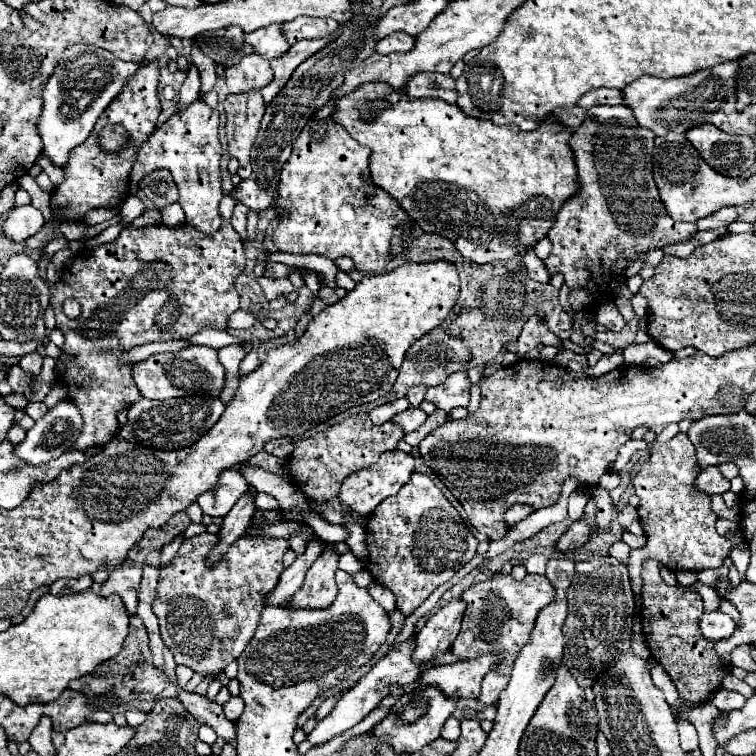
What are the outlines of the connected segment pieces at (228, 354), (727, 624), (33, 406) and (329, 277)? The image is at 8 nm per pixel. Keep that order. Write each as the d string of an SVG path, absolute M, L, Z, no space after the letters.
M235 344L235 346L225 346L219 350L219 360L225 364L227 370L227 380L225 380L225 388L221 392L221 402L227 406L239 386L239 362L245 358L245 350L243 346Z
M717 608L713 612L705 612L705 616L699 620L699 628L705 638L716 642L729 638L735 631L736 624L731 616L727 616Z
M29 402L25 408L25 414L31 416L35 422L41 420L45 416L45 412L47 412L47 406L43 402Z
M275 252L273 256L269 256L269 263L282 263L292 268L306 268L311 271L322 273L324 275L326 285L331 288L337 288L336 275L339 269L332 260L324 256L315 254L309 255L292 255L282 252Z

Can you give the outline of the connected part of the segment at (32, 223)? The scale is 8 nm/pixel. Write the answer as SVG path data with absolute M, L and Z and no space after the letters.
M29 206L13 208L7 220L3 222L3 234L13 242L23 242L25 238L31 238L39 228L45 224L45 218L41 210Z

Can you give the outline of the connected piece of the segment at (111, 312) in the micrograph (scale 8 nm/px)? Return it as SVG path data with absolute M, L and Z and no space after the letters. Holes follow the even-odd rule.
M225 196L219 204L219 212L225 222L211 236L199 234L195 228L187 224L179 228L167 228L163 224L147 228L127 226L121 230L117 240L93 250L77 252L73 264L69 268L63 268L51 302L57 318L57 328L61 328L61 332L65 334L65 344L61 352L71 356L71 360L57 364L55 386L61 384L67 390L67 398L79 408L83 416L83 430L77 442L73 444L73 450L85 452L97 444L107 444L119 430L117 414L143 398L133 382L135 364L119 362L125 352L149 342L189 338L203 328L223 330L227 328L229 316L235 310L239 310L239 296L233 286L233 280L241 274L245 266L245 254L243 242L231 226L233 208L235 198ZM67 298L75 298L81 304L81 316L75 320L63 314L63 302Z

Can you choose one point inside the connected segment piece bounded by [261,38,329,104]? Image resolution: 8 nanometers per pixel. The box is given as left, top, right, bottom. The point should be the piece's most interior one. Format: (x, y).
(282, 67)

